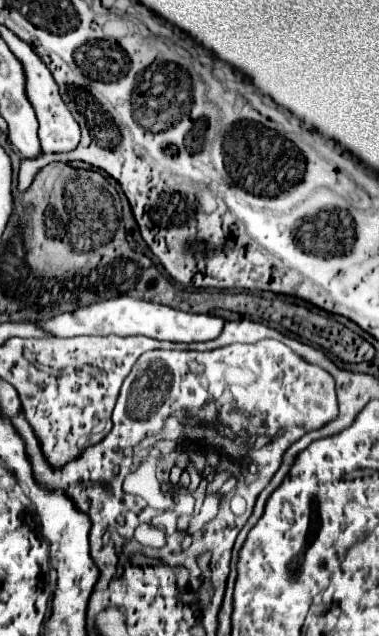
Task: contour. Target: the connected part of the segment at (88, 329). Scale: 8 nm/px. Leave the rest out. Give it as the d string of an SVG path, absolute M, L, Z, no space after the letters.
M121 295L119 299L111 301L99 301L91 307L79 307L73 315L57 315L55 319L49 319L47 323L39 323L39 327L51 331L57 337L77 337L77 335L145 335L159 341L181 341L181 343L193 343L193 341L211 341L217 339L223 331L225 319L213 317L213 315L197 315L197 313L185 313L171 309L167 305L157 305L141 299L131 299L127 295Z

